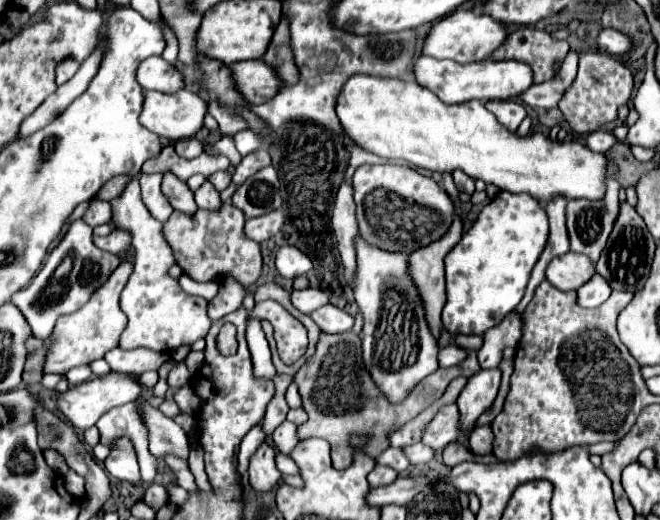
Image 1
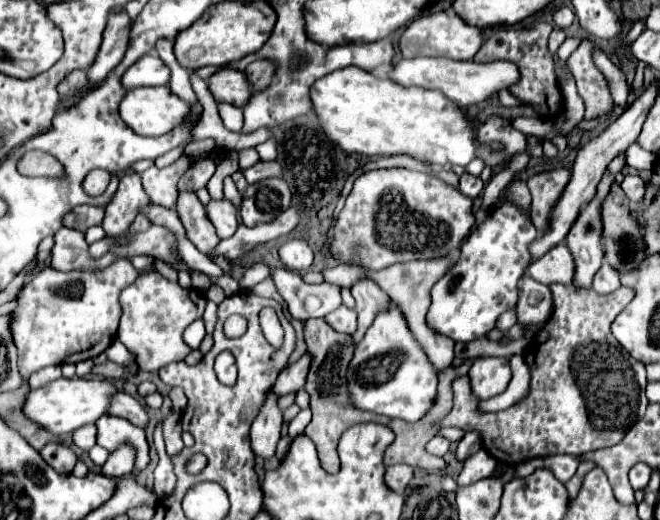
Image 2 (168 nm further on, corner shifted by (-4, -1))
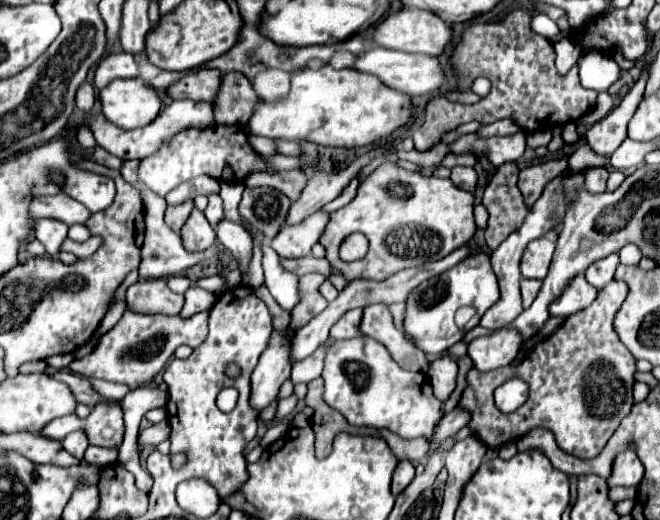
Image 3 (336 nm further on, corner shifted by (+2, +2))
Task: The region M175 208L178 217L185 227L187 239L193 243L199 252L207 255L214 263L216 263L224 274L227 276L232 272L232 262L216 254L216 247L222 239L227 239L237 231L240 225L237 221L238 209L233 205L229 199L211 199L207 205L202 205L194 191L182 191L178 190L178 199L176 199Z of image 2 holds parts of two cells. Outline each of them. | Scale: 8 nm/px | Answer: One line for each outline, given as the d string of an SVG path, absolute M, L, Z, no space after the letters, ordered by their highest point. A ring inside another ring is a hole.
M178 190L175 208L178 217L185 227L187 239L193 243L199 252L207 255L227 276L232 272L232 262L216 254L216 247L221 239L207 218L205 206L201 204L194 191Z
M225 197L222 199L212 198L205 205L205 212L221 240L231 237L240 225L237 221L238 209Z

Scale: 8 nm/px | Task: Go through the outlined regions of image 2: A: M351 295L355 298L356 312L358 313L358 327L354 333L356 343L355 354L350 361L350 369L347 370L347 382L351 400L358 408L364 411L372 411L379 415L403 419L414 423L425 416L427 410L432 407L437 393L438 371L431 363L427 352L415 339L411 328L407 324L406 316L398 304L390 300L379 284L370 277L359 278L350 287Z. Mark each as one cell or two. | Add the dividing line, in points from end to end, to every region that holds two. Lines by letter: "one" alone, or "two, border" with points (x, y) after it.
A: two, border (390, 300), (374, 316), (372, 322), (358, 340), (358, 344)

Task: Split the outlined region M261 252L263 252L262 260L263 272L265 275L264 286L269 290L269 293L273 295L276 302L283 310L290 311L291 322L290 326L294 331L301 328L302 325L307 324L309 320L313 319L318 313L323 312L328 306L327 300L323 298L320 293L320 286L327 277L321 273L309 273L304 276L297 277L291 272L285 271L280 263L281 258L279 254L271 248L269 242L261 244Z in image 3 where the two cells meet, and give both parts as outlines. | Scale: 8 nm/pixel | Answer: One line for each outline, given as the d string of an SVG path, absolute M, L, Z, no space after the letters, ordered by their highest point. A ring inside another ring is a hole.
M269 242L261 244L261 252L263 252L262 268L265 272L264 286L283 310L290 311L297 305L299 299L298 277L282 268L281 258L271 248Z
M309 273L298 277L299 299L297 305L290 310L290 326L294 331L327 308L328 302L320 293L320 286L325 279L327 277L321 273Z

